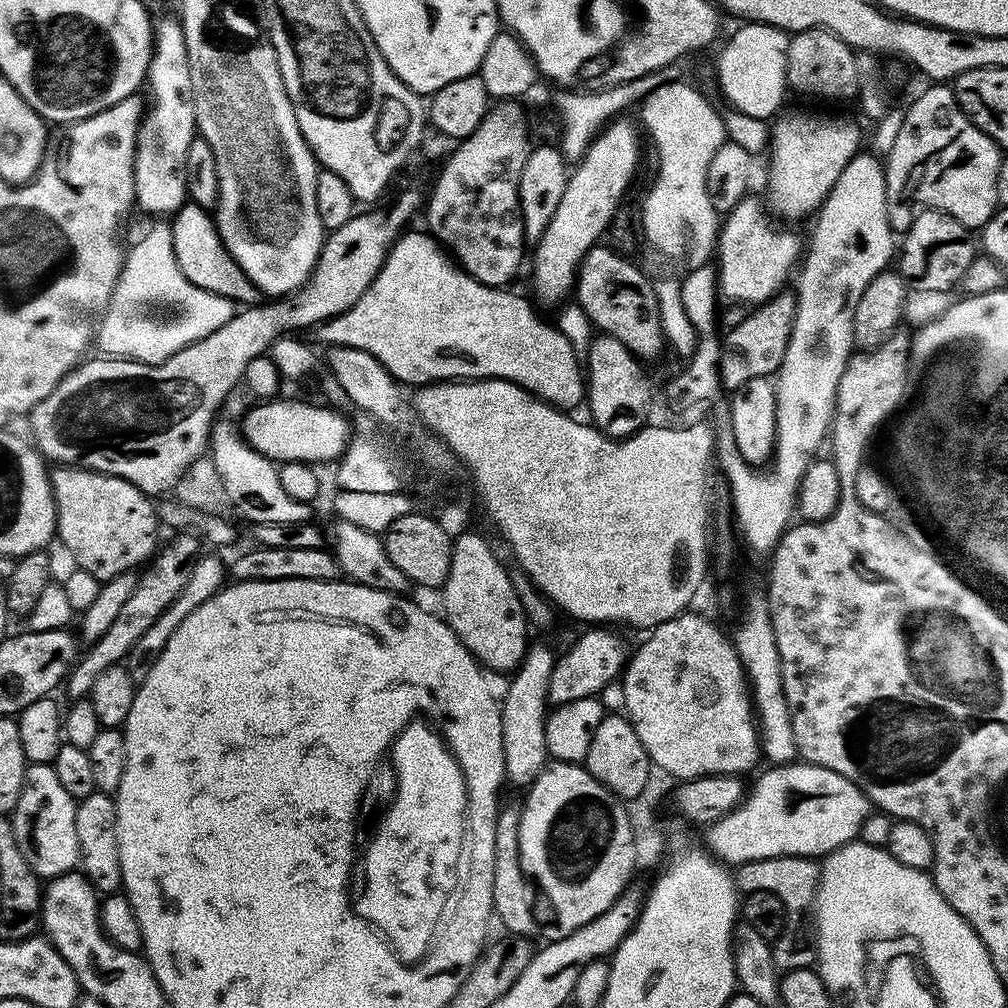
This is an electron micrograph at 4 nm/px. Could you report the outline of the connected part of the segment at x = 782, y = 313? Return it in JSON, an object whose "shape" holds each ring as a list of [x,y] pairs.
{"shape":[[[781,290],[765,304],[755,305],[749,316],[744,316],[723,337],[720,346],[720,386],[735,390],[746,386],[750,378],[772,378],[783,369],[786,346],[790,346],[790,334],[796,317],[796,298],[791,291]]]}

